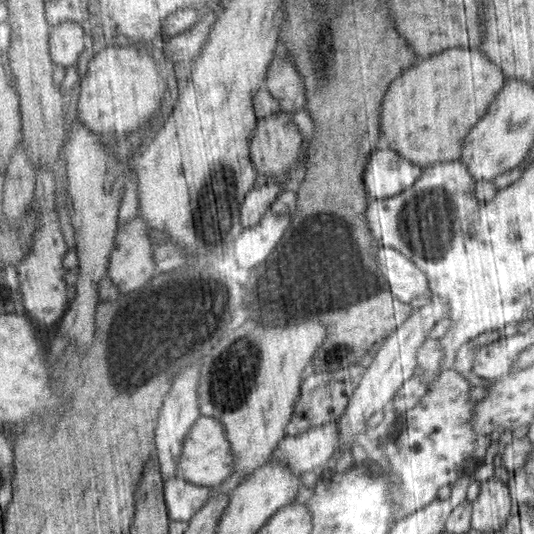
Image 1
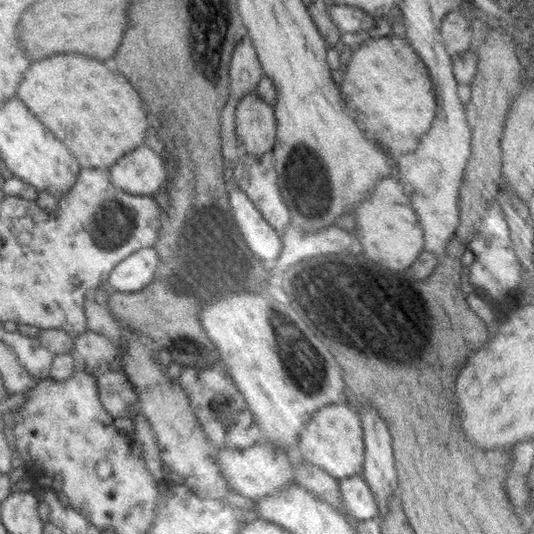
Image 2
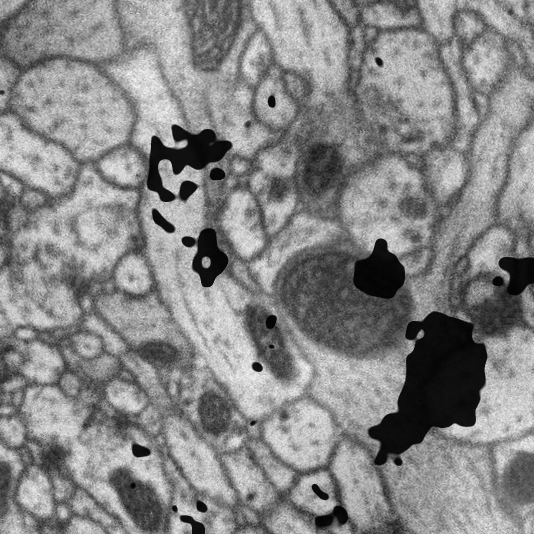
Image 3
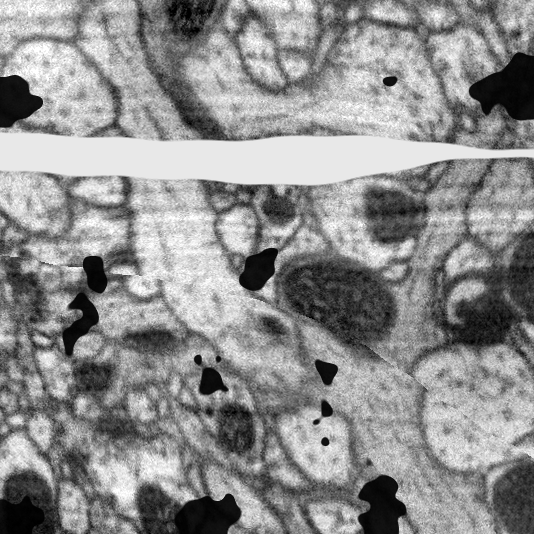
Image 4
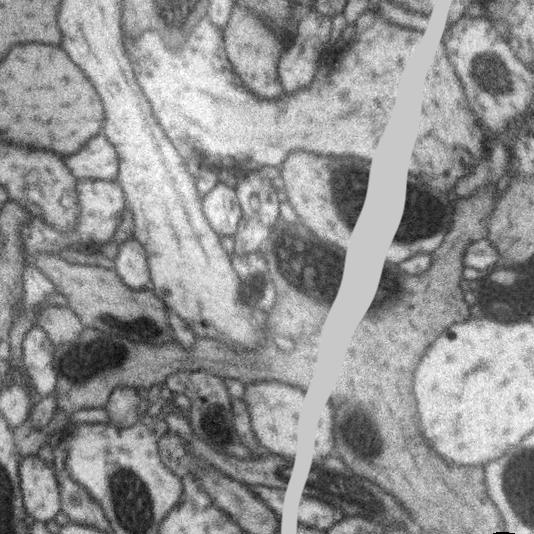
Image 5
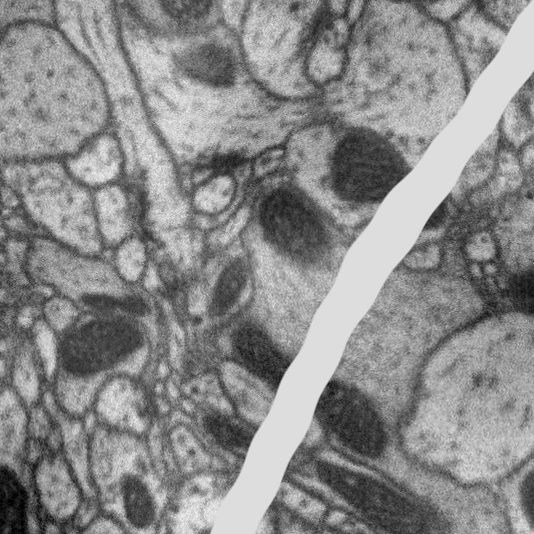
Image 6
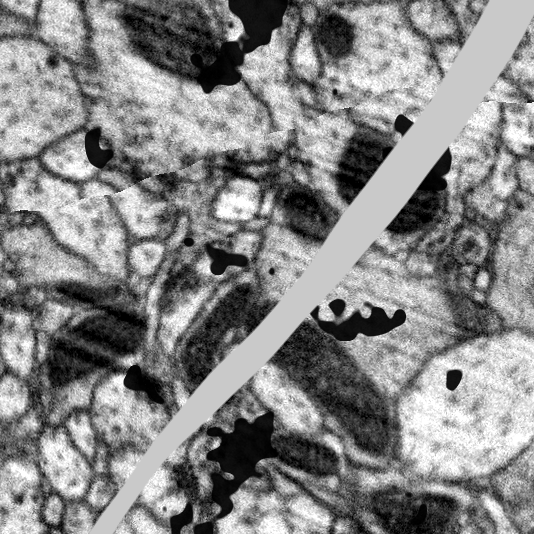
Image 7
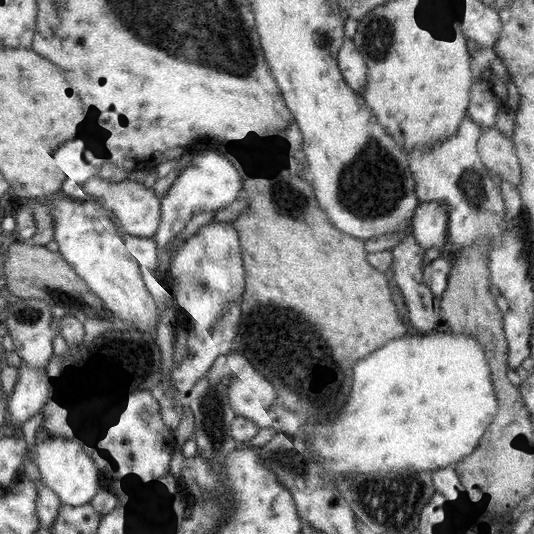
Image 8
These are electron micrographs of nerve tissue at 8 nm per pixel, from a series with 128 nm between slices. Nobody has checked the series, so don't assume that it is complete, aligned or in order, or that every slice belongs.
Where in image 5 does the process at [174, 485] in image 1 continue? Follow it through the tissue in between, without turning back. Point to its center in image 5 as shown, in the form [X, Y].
[309, 512]

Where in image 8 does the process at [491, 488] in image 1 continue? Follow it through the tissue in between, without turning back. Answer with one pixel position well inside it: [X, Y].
[73, 476]

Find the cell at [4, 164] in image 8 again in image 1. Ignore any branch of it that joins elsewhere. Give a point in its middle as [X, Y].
[426, 114]

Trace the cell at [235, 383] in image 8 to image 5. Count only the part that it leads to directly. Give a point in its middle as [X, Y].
[283, 417]

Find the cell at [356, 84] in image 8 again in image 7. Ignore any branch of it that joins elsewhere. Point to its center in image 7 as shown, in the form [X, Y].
[304, 59]

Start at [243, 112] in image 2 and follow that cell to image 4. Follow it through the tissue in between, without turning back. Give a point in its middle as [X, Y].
[258, 49]

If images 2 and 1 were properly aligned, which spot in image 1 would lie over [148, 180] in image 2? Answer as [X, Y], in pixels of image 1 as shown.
[384, 179]

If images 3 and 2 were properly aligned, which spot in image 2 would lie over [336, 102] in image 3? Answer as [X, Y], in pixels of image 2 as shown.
[316, 108]

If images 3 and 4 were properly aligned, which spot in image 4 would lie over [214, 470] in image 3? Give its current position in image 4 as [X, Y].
[236, 487]

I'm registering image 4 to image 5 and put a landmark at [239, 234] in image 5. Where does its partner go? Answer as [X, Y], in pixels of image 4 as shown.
[251, 244]

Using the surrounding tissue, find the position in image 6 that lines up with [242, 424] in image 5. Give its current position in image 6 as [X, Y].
[232, 411]

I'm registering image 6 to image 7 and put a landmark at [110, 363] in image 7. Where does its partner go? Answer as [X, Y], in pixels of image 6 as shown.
[112, 366]

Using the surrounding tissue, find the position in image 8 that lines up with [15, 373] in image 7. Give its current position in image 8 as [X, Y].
[28, 382]

